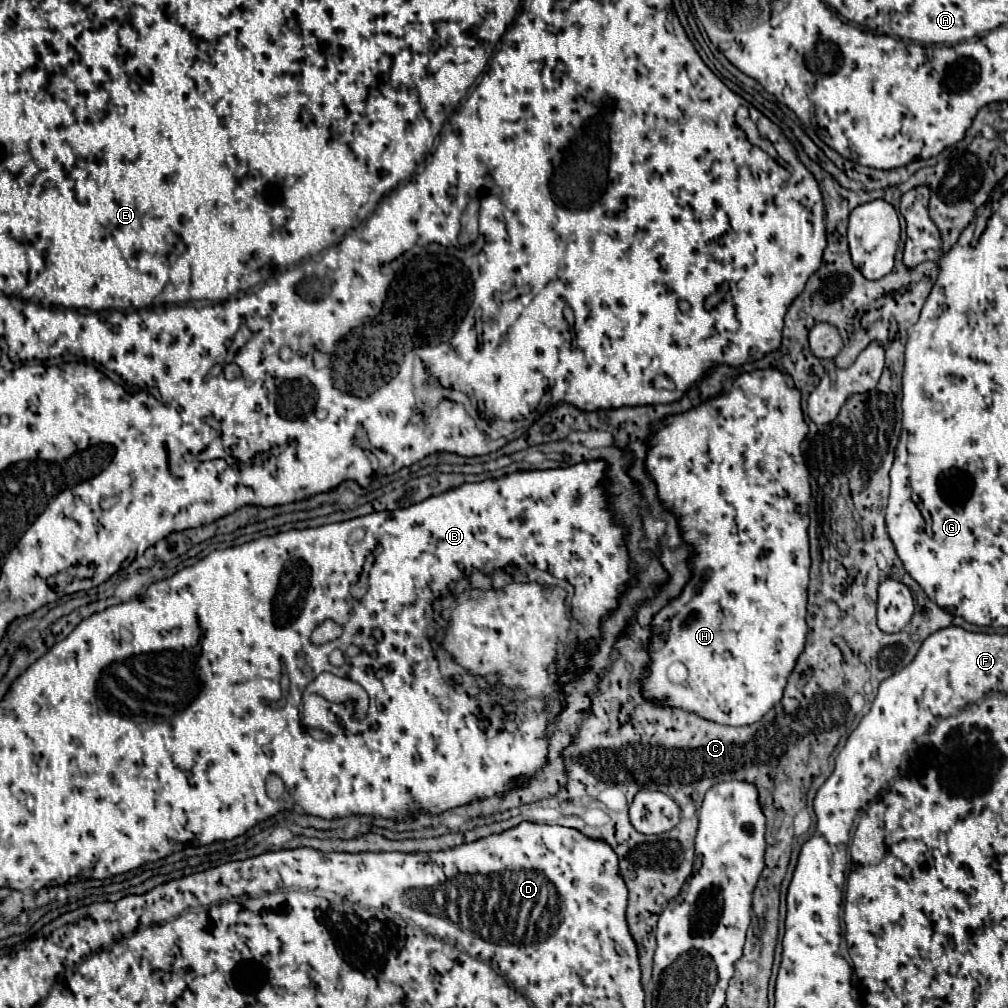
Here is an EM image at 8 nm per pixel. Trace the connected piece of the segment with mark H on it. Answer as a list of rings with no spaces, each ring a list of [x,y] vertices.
[[[764,369],[764,371],[754,371],[754,373],[744,373],[740,375],[732,389],[716,399],[710,399],[702,405],[698,405],[696,409],[688,411],[688,413],[682,413],[682,415],[672,415],[668,419],[664,419],[662,423],[662,429],[658,429],[654,433],[654,437],[650,439],[650,451],[648,451],[648,457],[646,457],[646,469],[648,473],[654,477],[656,485],[658,485],[658,497],[662,499],[664,507],[672,509],[678,517],[680,517],[680,527],[682,527],[682,537],[686,543],[694,545],[696,547],[696,557],[690,559],[690,569],[694,571],[694,581],[690,581],[684,589],[684,593],[674,599],[668,607],[664,607],[652,621],[652,643],[650,643],[650,679],[642,679],[642,695],[650,695],[650,699],[662,699],[664,703],[674,703],[674,707],[682,707],[686,711],[698,711],[698,715],[702,715],[704,719],[710,719],[710,721],[716,721],[720,725],[752,725],[756,721],[760,721],[780,699],[782,699],[782,693],[784,693],[784,687],[786,687],[786,681],[788,681],[788,675],[790,671],[794,669],[794,663],[798,659],[798,655],[802,653],[804,649],[804,641],[806,641],[806,589],[808,589],[808,569],[810,569],[810,553],[808,553],[808,503],[810,503],[810,477],[808,477],[808,471],[806,471],[806,465],[804,465],[804,459],[802,459],[802,453],[800,453],[800,443],[802,439],[806,437],[806,423],[804,423],[804,415],[802,415],[802,407],[800,407],[800,395],[798,391],[794,391],[794,387],[790,387],[786,375],[782,375],[780,371],[774,371],[774,369]]]

